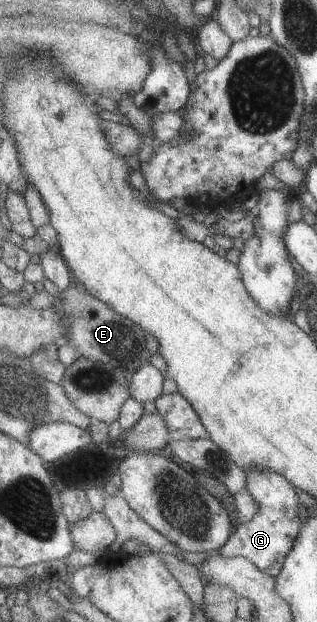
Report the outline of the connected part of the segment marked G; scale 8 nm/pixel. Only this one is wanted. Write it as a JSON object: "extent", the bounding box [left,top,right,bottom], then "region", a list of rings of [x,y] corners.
{"extent":[218,466,301,578],"region":[[[249,466],[246,469],[246,489],[251,493],[258,510],[249,521],[234,527],[233,533],[225,540],[218,552],[225,557],[241,556],[251,561],[259,571],[275,578],[281,571],[286,553],[291,549],[295,536],[299,533],[301,517],[297,504],[299,500],[293,486],[278,473]]]}

